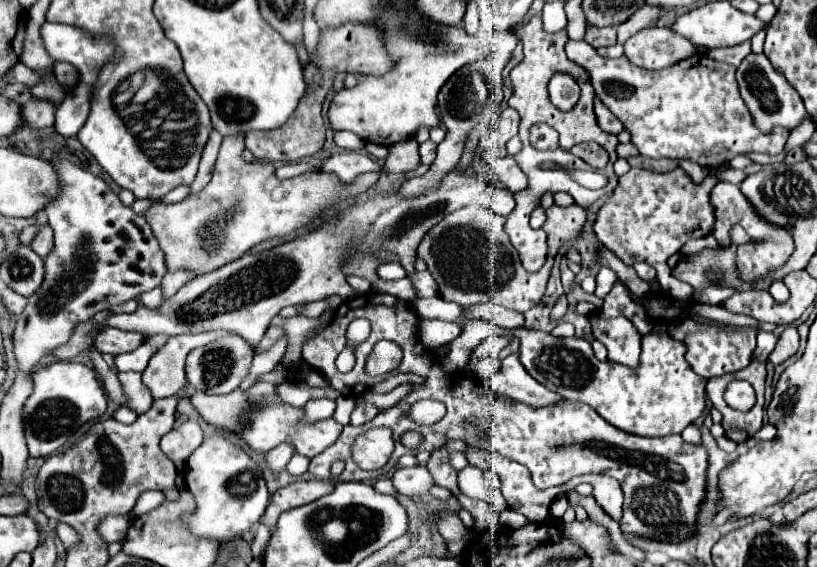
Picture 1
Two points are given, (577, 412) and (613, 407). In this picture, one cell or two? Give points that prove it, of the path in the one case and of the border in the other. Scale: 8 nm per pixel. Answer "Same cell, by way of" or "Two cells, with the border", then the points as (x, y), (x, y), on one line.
Two cells, with the border (561, 398), (589, 405), (594, 411), (598, 412), (602, 419), (605, 419), (614, 427), (626, 433), (647, 438), (682, 434)

